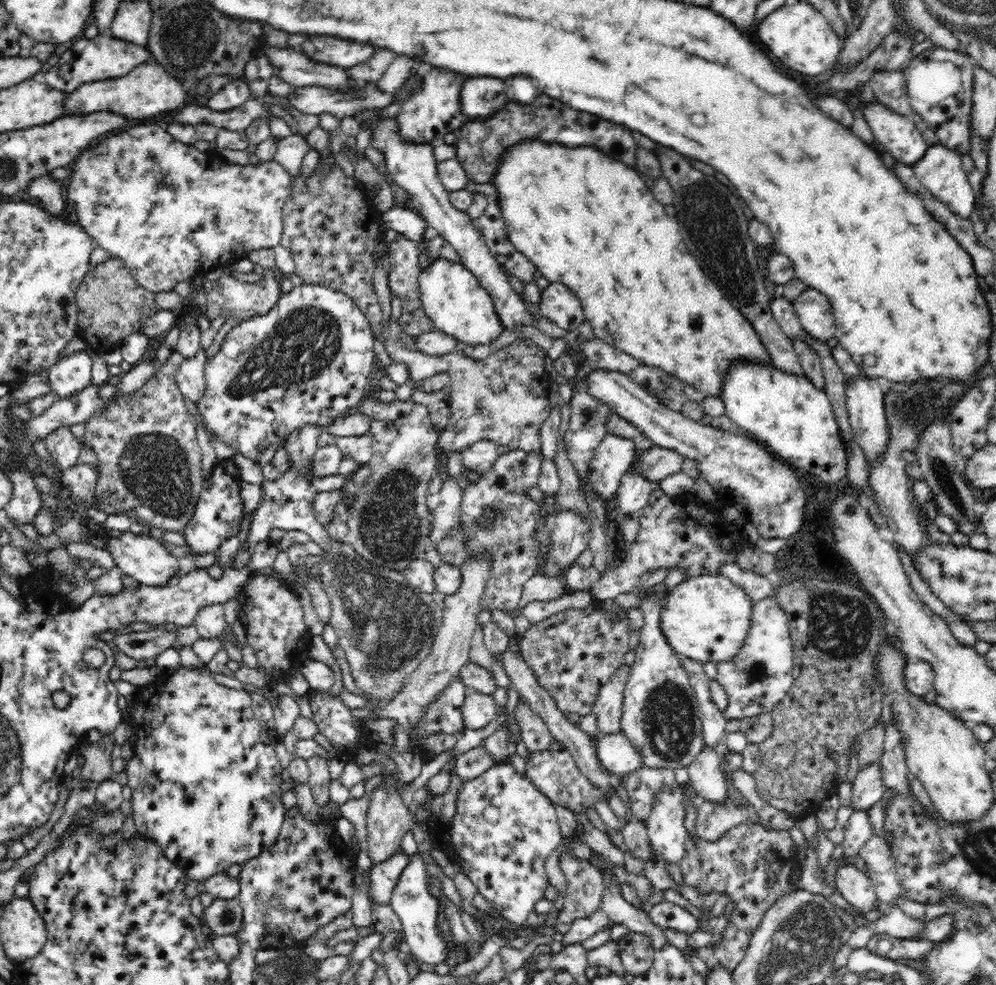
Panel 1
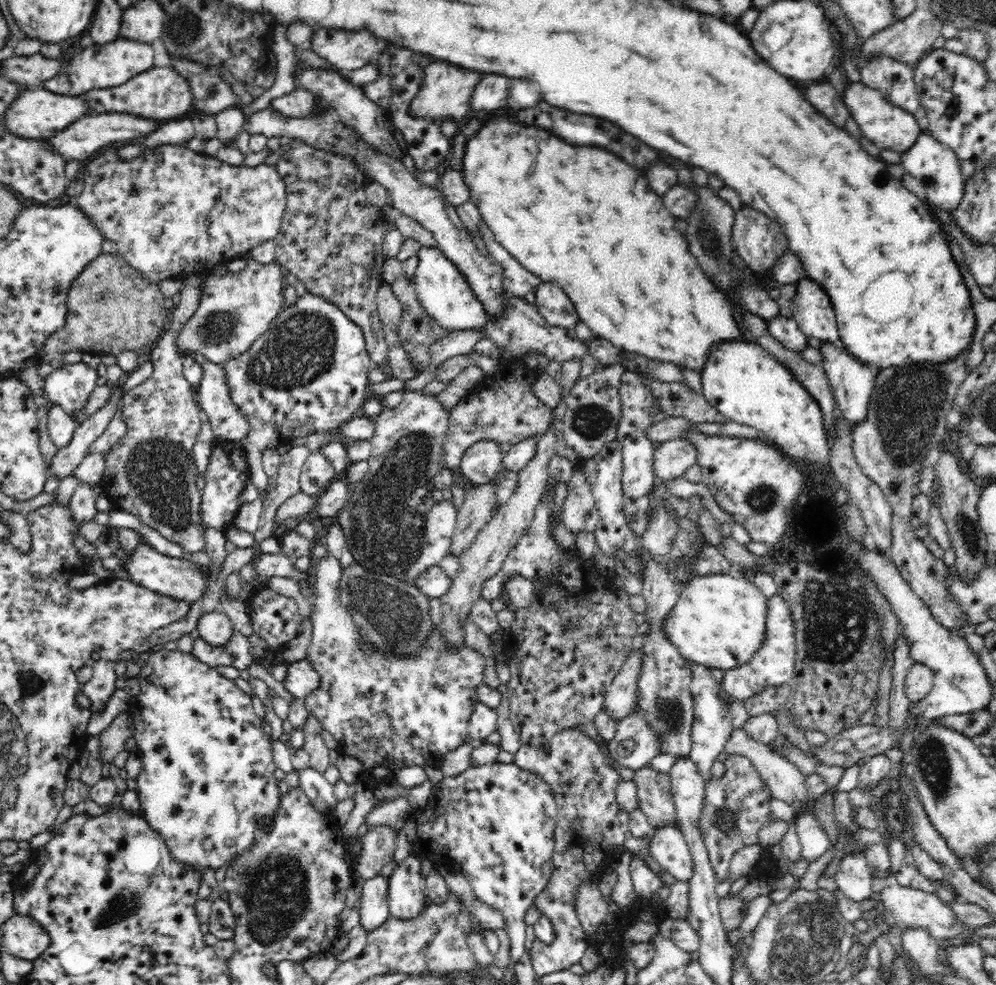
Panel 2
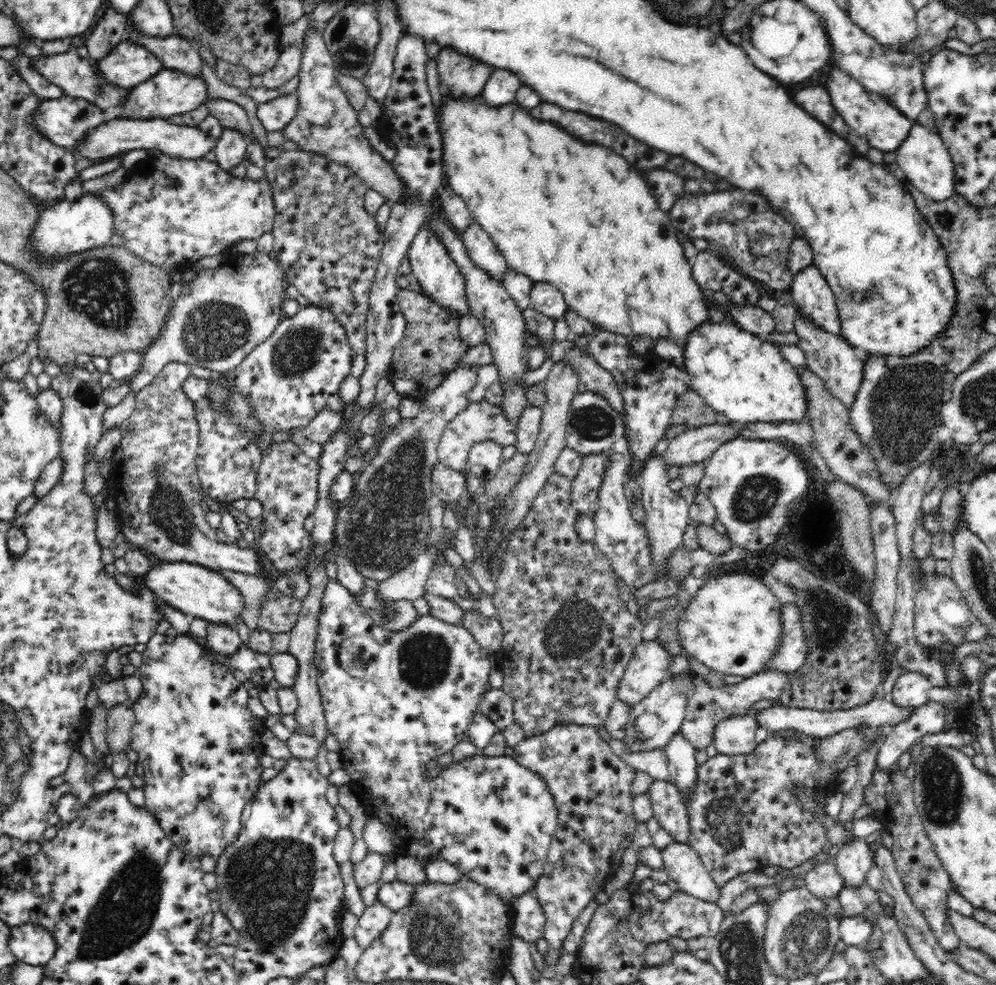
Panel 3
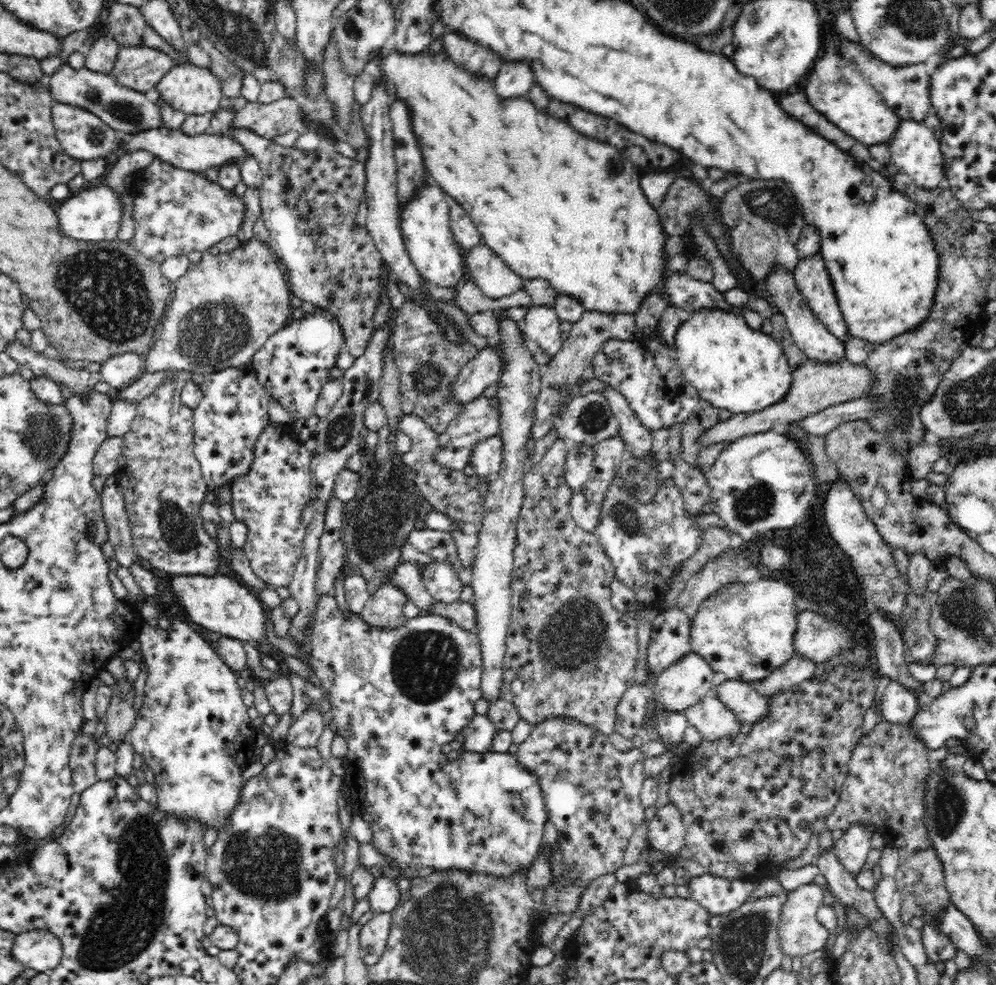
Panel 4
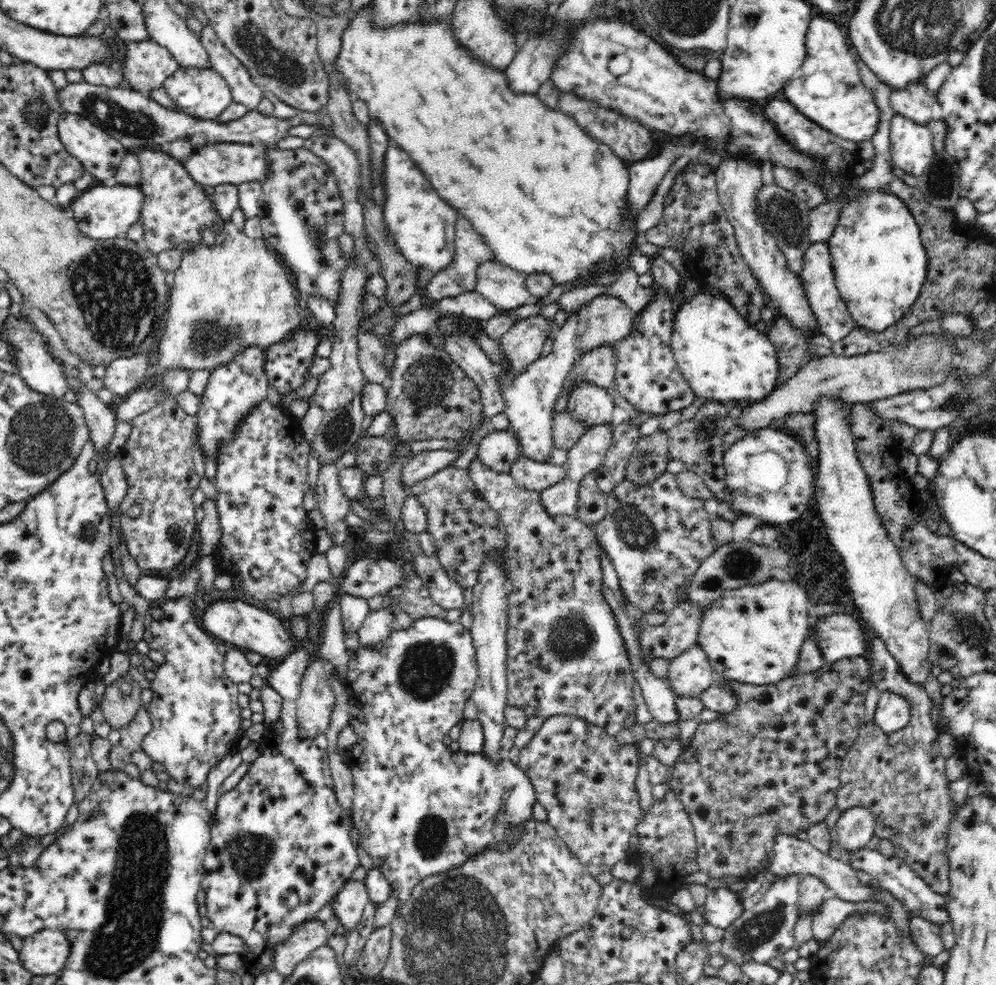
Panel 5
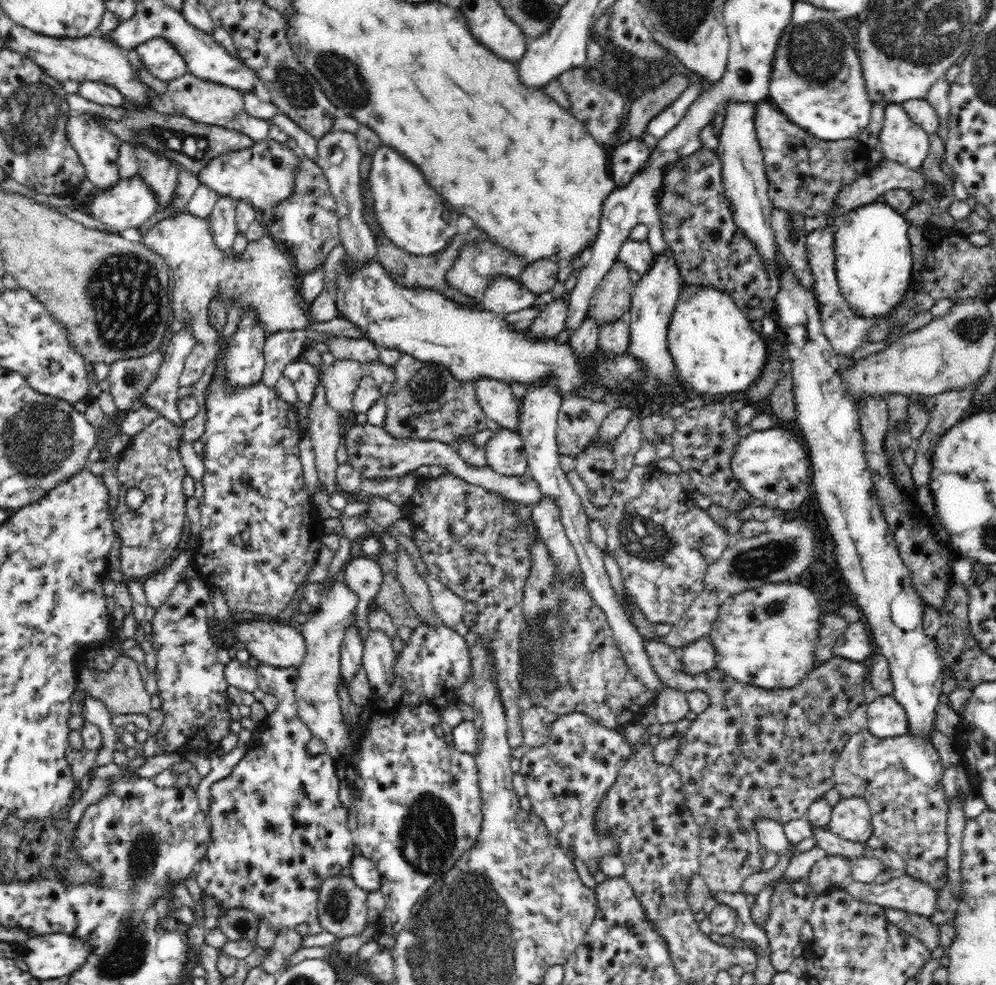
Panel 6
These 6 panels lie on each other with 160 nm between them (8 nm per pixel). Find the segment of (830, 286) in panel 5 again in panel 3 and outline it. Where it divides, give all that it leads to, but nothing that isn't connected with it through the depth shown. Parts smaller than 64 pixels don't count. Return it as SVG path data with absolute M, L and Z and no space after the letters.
M810 264L793 275L790 293L797 308L816 326L830 334L841 334L835 294L816 265Z

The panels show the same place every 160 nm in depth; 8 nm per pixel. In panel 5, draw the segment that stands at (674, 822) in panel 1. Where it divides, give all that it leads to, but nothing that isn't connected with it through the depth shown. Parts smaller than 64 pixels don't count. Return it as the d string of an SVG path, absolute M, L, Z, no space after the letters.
M724 888L709 890L703 906L706 922L716 928L727 929L744 911L737 893Z

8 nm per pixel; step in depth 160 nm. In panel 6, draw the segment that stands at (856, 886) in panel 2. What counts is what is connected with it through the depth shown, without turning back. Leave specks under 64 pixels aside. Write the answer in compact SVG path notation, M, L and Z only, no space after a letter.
M845 796L832 806L827 826L841 838L863 844L873 834L870 805L860 796Z

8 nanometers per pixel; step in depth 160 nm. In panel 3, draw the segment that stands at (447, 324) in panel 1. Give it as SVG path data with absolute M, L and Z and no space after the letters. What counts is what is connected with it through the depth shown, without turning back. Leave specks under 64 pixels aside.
M425 222L419 234L414 236L406 257L411 264L410 274L418 280L428 297L444 308L457 312L460 316L470 314L463 274L456 262L452 260L448 249L442 244L440 237L430 229L428 222Z

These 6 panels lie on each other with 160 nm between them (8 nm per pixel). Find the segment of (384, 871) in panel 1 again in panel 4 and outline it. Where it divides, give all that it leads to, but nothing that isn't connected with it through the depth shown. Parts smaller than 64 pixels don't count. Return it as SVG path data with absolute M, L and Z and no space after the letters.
M375 913L359 934L360 952L368 968L373 967L383 955L391 931L391 913Z

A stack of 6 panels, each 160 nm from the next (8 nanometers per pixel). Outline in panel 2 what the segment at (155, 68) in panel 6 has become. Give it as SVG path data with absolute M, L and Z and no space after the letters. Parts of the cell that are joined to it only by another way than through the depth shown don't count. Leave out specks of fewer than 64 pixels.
M118 38L108 44L93 43L89 48L79 50L77 57L67 62L62 74L41 84L44 90L64 96L79 96L90 90L116 88L126 84L128 79L135 78L154 65L152 45L130 39Z

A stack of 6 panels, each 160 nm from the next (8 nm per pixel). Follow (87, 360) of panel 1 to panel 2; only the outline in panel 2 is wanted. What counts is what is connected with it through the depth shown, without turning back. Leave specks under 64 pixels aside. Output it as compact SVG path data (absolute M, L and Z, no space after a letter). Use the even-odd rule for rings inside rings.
M84 362L64 364L44 378L46 398L60 405L72 420L81 423L88 418L85 408L97 387L96 369ZM84 413L84 418L79 416Z

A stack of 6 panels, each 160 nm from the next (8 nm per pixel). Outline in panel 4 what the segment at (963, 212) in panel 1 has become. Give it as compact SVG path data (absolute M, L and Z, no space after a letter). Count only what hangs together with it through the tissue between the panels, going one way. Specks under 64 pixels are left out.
M901 120L894 132L894 137L886 144L891 153L891 162L898 167L898 172L907 174L913 186L936 191L944 179L942 164L945 164L939 142L939 135L923 122Z

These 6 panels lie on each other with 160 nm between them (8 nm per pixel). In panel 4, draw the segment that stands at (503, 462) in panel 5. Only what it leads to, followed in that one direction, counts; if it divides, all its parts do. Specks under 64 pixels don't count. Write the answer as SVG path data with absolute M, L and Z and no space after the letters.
M496 434L481 440L473 448L470 462L473 464L473 471L480 478L495 477L503 463L501 436Z

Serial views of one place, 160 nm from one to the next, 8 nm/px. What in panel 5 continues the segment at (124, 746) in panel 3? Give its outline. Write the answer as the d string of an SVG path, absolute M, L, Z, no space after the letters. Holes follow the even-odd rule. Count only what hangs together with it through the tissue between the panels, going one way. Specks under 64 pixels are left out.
M129 673L118 677L112 684L107 686L102 696L101 706L103 716L112 729L122 729L125 724L128 724L136 716L138 709L143 706L141 692L140 683L136 682ZM124 684L130 684L132 687L130 694L122 691Z

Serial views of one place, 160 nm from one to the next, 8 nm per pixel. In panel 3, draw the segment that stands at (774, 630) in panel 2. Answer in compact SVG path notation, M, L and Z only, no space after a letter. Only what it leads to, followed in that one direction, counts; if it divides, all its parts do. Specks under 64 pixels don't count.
M784 603L782 614L782 623L784 623L782 642L767 664L767 669L795 673L805 663L809 653L804 637L804 621L800 607L796 604Z

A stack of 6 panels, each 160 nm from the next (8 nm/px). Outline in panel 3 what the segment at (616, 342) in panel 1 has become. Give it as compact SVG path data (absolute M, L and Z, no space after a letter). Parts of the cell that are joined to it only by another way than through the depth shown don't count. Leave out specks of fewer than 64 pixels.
M443 89L441 96L443 103L440 110L435 108L435 118L437 118L442 142L444 183L464 199L474 223L490 235L510 268L528 276L534 282L553 284L564 295L564 300L569 308L575 310L582 318L587 318L590 324L597 324L600 330L621 334L628 339L633 336L650 336L653 340L673 338L675 343L683 349L688 332L692 332L696 326L713 318L709 310L706 309L704 291L692 277L691 263L686 261L682 243L676 237L677 228L672 227L674 225L669 214L665 214L658 206L658 201L654 198L645 176L640 174L640 171L626 158L614 154L608 148L584 144L584 142L572 138L560 126L554 126L552 122L536 120L534 116L524 112L524 108L520 104L506 104L506 106L496 108L496 106L486 104L482 96L456 98L448 92L444 93Z

